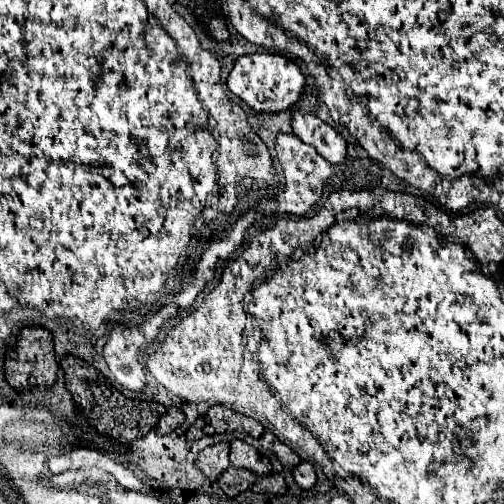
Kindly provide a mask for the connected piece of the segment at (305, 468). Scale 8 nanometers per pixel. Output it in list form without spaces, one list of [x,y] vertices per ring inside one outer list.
[[[302,461],[298,467],[294,467],[294,479],[302,489],[312,489],[316,485],[316,473],[312,463]]]

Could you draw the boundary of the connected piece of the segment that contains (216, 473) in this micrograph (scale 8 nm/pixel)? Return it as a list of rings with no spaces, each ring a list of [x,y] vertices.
[[[214,443],[198,453],[196,465],[210,481],[216,481],[230,467],[228,453],[230,453],[230,443]]]

